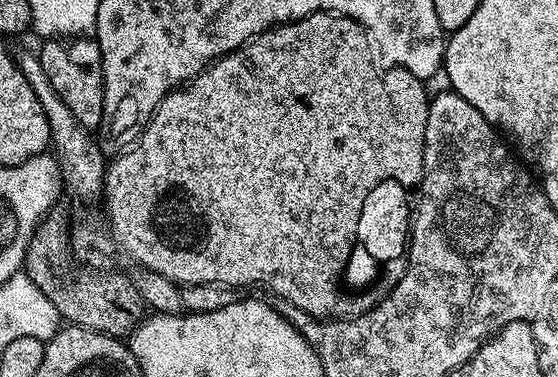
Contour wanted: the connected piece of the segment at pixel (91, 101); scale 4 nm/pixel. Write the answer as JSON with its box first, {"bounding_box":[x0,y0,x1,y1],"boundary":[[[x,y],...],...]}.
{"bounding_box":[38,37,105,129],"boundary":[[[61,37],[47,40],[44,48],[38,51],[42,69],[46,69],[46,77],[50,77],[50,85],[54,85],[54,93],[66,101],[70,113],[78,117],[83,127],[96,129],[105,122],[104,114],[104,70],[102,69],[102,53],[92,37]]]}

